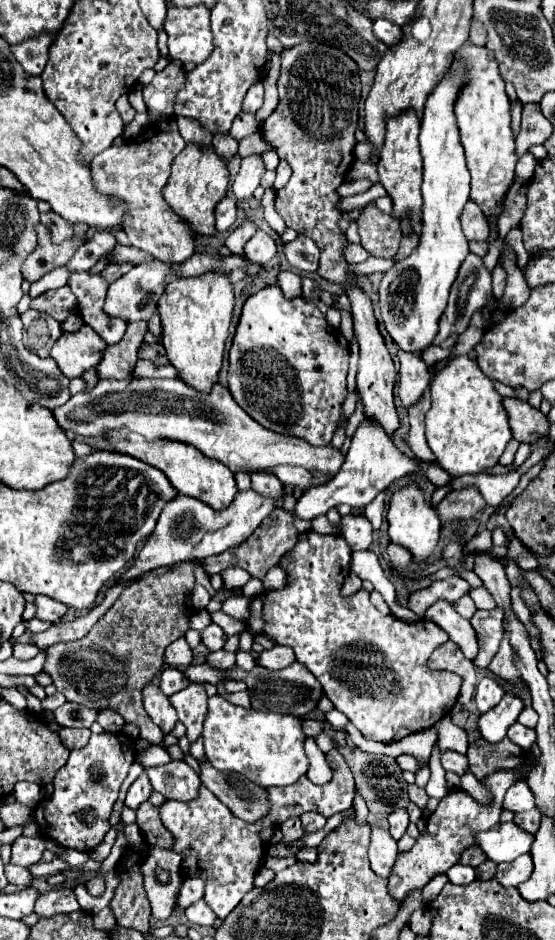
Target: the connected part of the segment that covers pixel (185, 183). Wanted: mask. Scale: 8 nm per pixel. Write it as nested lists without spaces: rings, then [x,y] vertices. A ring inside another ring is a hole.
[[[188,142],[186,148],[172,162],[172,174],[164,188],[164,198],[174,208],[174,212],[180,214],[192,226],[194,232],[212,234],[214,232],[214,206],[218,204],[218,200],[226,196],[228,176],[230,176],[228,166],[218,156],[212,144],[202,146],[202,144]]]

